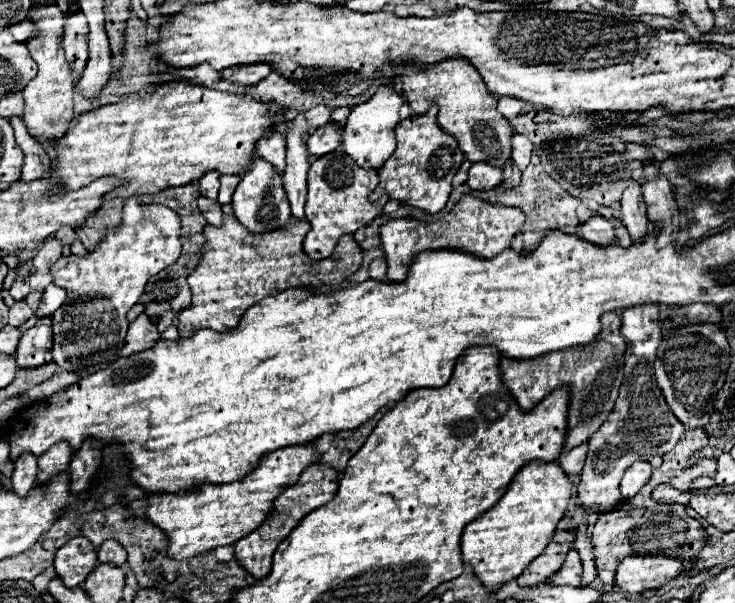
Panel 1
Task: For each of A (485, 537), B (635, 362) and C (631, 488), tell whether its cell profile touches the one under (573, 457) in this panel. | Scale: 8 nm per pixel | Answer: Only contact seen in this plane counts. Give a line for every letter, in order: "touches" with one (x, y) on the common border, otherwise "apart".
A: touches (562, 469)
B: touches (585, 459)
C: apart

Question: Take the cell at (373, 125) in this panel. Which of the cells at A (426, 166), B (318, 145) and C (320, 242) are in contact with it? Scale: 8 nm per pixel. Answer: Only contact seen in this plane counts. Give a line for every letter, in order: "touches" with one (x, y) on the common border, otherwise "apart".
A: touches (394, 148)
B: touches (342, 137)
C: touches (356, 162)

